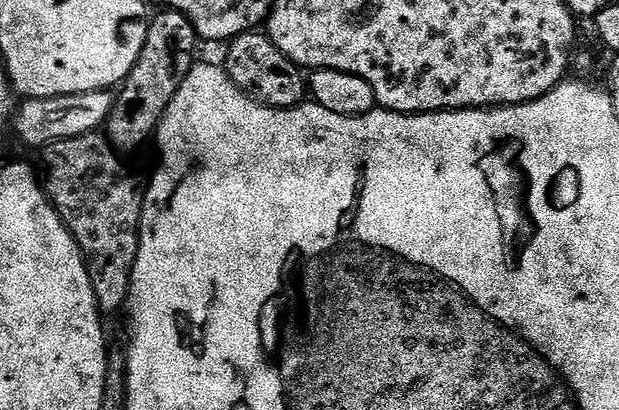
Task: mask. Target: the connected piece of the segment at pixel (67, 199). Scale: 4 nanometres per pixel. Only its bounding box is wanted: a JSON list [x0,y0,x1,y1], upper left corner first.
[41,131,143,315]

